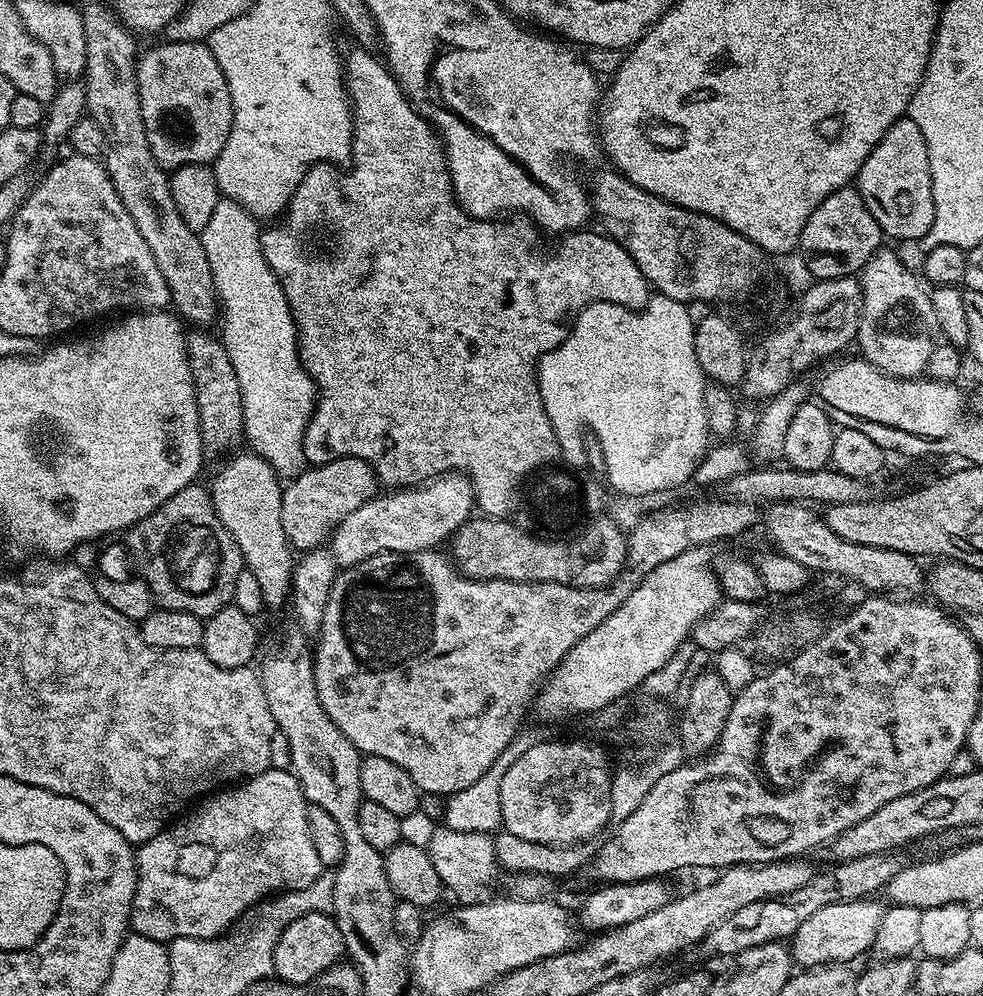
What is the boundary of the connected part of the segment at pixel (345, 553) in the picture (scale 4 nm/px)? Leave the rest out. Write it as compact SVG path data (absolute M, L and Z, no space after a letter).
M463 474L437 476L415 488L377 494L354 514L346 514L330 537L330 553L337 565L357 564L380 552L419 552L436 550L473 515L476 495Z

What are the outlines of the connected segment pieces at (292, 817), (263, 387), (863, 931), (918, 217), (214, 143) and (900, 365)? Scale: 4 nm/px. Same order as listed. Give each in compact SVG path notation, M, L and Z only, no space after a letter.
M273 767L243 781L239 787L225 787L197 803L191 809L189 820L177 819L135 849L136 893L132 903L131 931L161 942L171 942L177 936L215 940L225 935L231 929L228 927L248 907L249 911L269 894L310 886L310 882L320 876L322 865L310 836L309 807L295 772Z
M221 199L218 206L214 206L214 218L210 218L210 222L206 222L206 226L200 231L200 241L202 242L202 250L206 250L206 259L210 262L210 270L214 274L214 282L216 283L216 295L220 298L220 310L222 313L222 324L224 320L224 332L222 331L222 339L224 349L230 358L230 362L234 362L234 374L238 374L238 382L242 386L242 410L244 411L244 434L243 439L249 440L251 451L260 456L266 462L270 462L270 466L276 475L281 478L291 478L305 467L304 458L304 431L310 422L313 412L316 411L316 401L318 399L318 389L316 381L306 369L304 363L300 360L300 346L296 338L296 323L292 317L292 311L288 305L286 294L280 285L280 279L274 274L274 270L270 270L270 266L266 262L266 258L262 254L262 246L260 245L260 234L262 231L257 217L251 216L242 204L233 200Z
M876 898L834 902L834 906L822 906L790 937L793 961L801 969L814 968L818 964L848 964L864 951L871 949L878 933L878 926L885 909Z
M901 118L892 123L874 150L870 150L866 162L862 162L854 187L885 237L912 242L922 239L934 222L934 190L926 138L922 138L922 130L918 130L914 121Z
M199 40L160 42L157 48L139 57L136 81L142 102L142 122L146 126L146 138L156 161L165 170L175 170L187 164L211 165L230 134L232 103L222 66L218 66L207 43Z
M887 250L875 252L858 273L864 297L856 340L864 351L861 352L863 359L895 380L923 377L928 371L930 354L934 354L938 343L940 327L934 314L932 297L921 277L917 273L916 276L894 253Z

